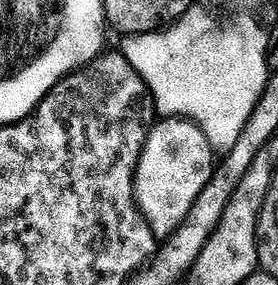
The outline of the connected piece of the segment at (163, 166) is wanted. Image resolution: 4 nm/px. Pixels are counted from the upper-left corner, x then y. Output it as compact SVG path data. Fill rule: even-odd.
M164 117L159 121L151 124L148 140L136 170L136 206L148 220L157 240L164 241L175 235L184 226L188 216L192 214L192 207L195 206L198 197L212 179L212 173L218 166L218 159L204 131L195 123L179 117Z

